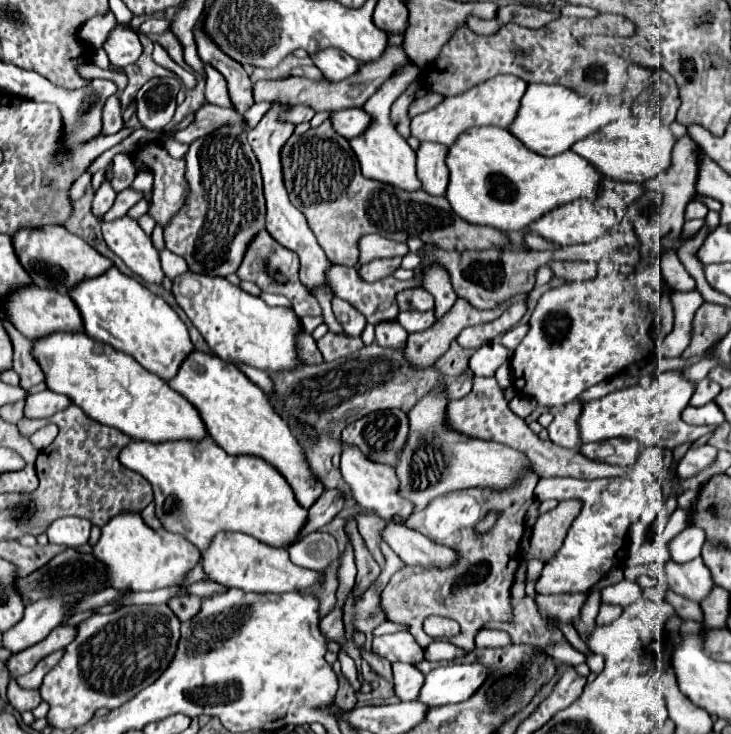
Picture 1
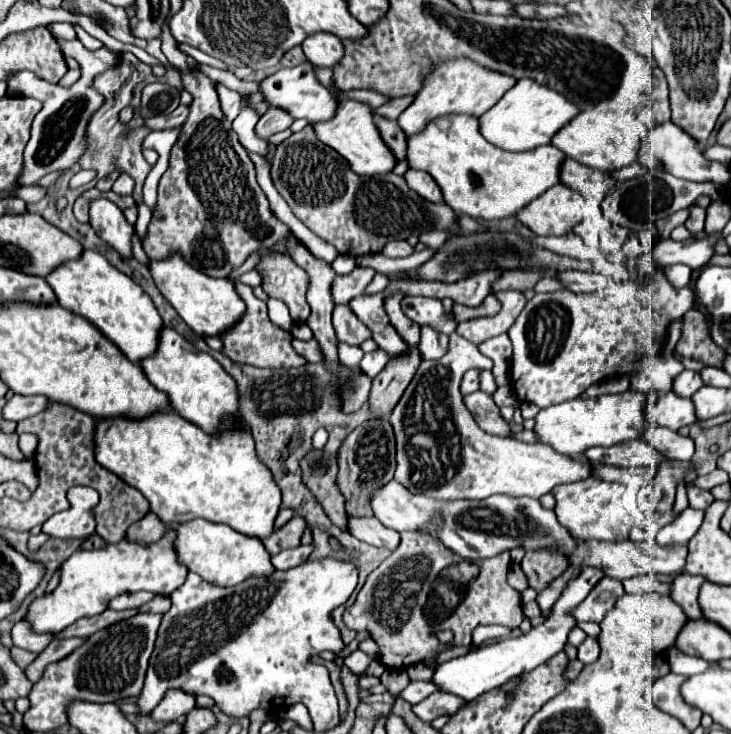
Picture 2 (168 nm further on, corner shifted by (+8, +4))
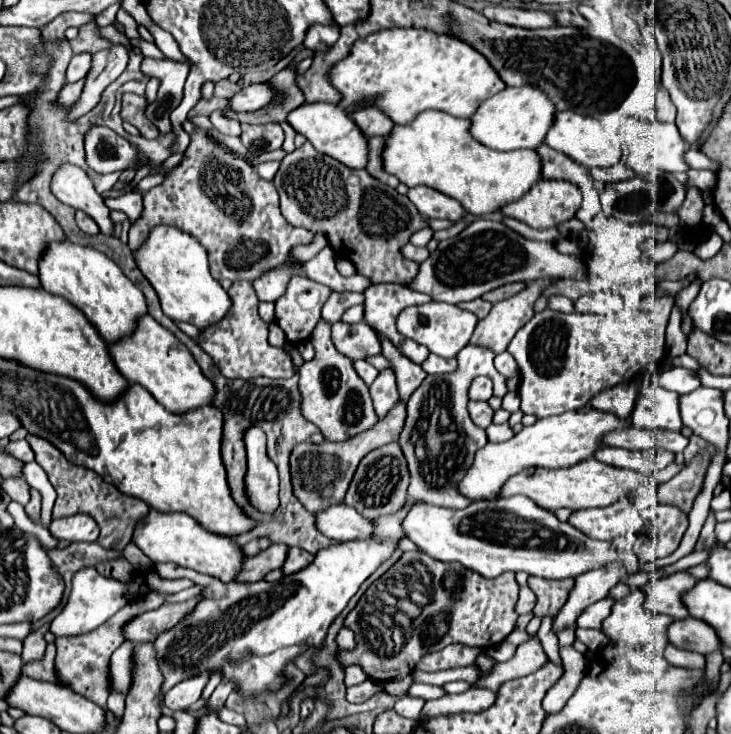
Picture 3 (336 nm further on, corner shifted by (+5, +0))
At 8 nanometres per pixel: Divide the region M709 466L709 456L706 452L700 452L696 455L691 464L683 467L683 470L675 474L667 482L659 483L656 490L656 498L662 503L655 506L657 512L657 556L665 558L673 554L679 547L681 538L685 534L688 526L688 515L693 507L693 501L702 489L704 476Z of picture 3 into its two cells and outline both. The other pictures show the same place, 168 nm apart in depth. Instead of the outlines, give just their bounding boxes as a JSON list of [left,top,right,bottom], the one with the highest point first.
[[656,452,709,515],[655,503,688,558]]

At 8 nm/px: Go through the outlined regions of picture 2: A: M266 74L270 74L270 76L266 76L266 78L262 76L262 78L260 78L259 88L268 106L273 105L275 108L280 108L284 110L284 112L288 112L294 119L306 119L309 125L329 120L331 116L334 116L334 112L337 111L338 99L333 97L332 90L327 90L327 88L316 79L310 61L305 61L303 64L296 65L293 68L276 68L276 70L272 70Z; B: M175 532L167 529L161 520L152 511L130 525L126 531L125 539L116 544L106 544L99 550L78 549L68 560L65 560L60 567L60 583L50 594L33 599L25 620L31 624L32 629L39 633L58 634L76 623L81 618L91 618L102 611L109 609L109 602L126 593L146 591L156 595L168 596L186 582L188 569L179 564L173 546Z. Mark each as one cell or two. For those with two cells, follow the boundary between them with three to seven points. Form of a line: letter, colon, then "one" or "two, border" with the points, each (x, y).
A: one
B: two, border (167, 529), (159, 539), (150, 544), (140, 544), (125, 539)

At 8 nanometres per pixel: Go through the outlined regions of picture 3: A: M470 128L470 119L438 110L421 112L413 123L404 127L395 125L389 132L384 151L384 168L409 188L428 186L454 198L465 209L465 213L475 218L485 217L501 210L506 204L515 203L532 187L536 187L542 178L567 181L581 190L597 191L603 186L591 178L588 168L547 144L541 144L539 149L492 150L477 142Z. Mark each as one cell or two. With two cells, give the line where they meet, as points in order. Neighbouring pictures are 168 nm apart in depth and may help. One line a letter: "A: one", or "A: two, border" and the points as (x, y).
A: two, border (537, 149), (536, 151), (540, 156), (540, 174), (542, 177)

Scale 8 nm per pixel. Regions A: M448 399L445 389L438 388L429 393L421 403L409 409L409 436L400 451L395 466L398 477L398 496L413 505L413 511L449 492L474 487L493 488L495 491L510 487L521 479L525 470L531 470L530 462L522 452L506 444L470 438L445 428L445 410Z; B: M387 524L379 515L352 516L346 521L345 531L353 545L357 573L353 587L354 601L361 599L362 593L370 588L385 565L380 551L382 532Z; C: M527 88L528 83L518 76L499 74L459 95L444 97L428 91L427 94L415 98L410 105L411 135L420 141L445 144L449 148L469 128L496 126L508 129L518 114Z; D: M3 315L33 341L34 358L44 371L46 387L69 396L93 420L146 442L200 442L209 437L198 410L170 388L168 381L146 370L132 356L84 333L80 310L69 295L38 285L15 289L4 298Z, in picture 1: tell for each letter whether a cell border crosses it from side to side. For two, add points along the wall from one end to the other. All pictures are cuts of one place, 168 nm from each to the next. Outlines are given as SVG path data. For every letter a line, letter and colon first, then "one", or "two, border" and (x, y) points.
A: one
B: two, border (354, 516), (353, 518), (362, 537), (363, 544), (380, 569)
C: two, border (445, 99), (430, 109), (411, 117)
D: two, border (83, 333), (55, 331), (33, 342)

